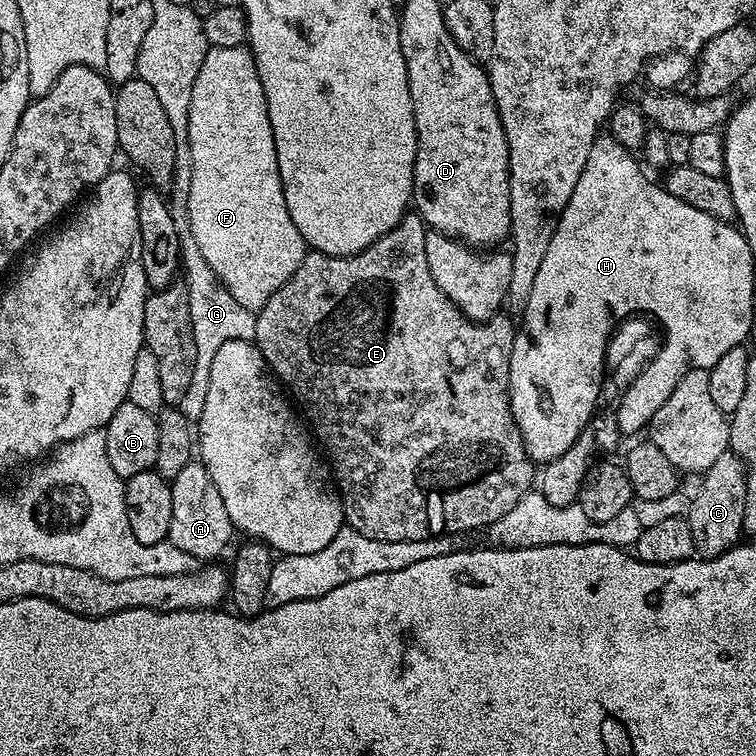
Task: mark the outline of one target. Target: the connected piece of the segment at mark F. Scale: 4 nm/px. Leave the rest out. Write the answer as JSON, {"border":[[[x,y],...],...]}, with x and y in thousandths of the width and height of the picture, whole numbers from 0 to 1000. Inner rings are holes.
{"border":[[[276,62],[275,70],[267,79],[267,87],[262,89],[262,101],[257,103],[255,119],[251,124],[251,143],[249,159],[249,194],[251,196],[251,214],[255,225],[251,234],[250,257],[250,291],[251,304],[257,310],[257,320],[262,320],[262,331],[267,331],[267,341],[278,351],[278,357],[288,362],[294,378],[310,389],[310,396],[319,405],[325,405],[335,415],[344,411],[347,405],[394,357],[399,341],[405,336],[405,324],[399,310],[394,310],[394,299],[389,299],[389,288],[384,288],[384,278],[378,278],[378,262],[373,235],[368,230],[368,204],[362,198],[362,172],[357,172],[357,151],[352,146],[352,124],[347,119],[347,108],[341,103],[339,83],[332,67],[327,62],[316,63],[282,63]]]}

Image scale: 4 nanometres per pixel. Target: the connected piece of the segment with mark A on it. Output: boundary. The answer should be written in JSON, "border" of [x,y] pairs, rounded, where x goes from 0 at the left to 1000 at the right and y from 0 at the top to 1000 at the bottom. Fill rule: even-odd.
{"border":[[[255,611],[246,615],[225,639],[230,659],[230,680],[225,685],[221,718],[235,722],[235,728],[251,733],[262,743],[280,743],[291,738],[286,735],[295,733],[296,724],[306,717],[307,709],[310,710],[310,700],[304,690],[304,680],[299,680],[299,669],[294,665],[294,653],[288,653],[288,643],[283,643],[278,627],[269,614]]]}

